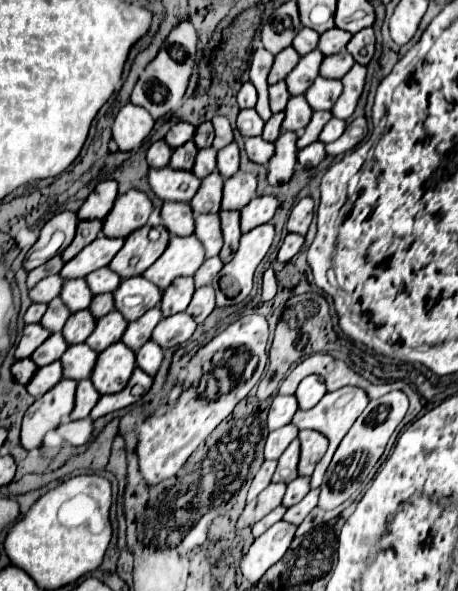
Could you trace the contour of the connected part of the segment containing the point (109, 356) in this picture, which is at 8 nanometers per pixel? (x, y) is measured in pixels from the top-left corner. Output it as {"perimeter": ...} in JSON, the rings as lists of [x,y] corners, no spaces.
{"perimeter":[[[123,342],[109,346],[99,354],[97,366],[91,374],[95,388],[101,394],[115,394],[127,386],[135,368],[135,352],[127,348]]]}

